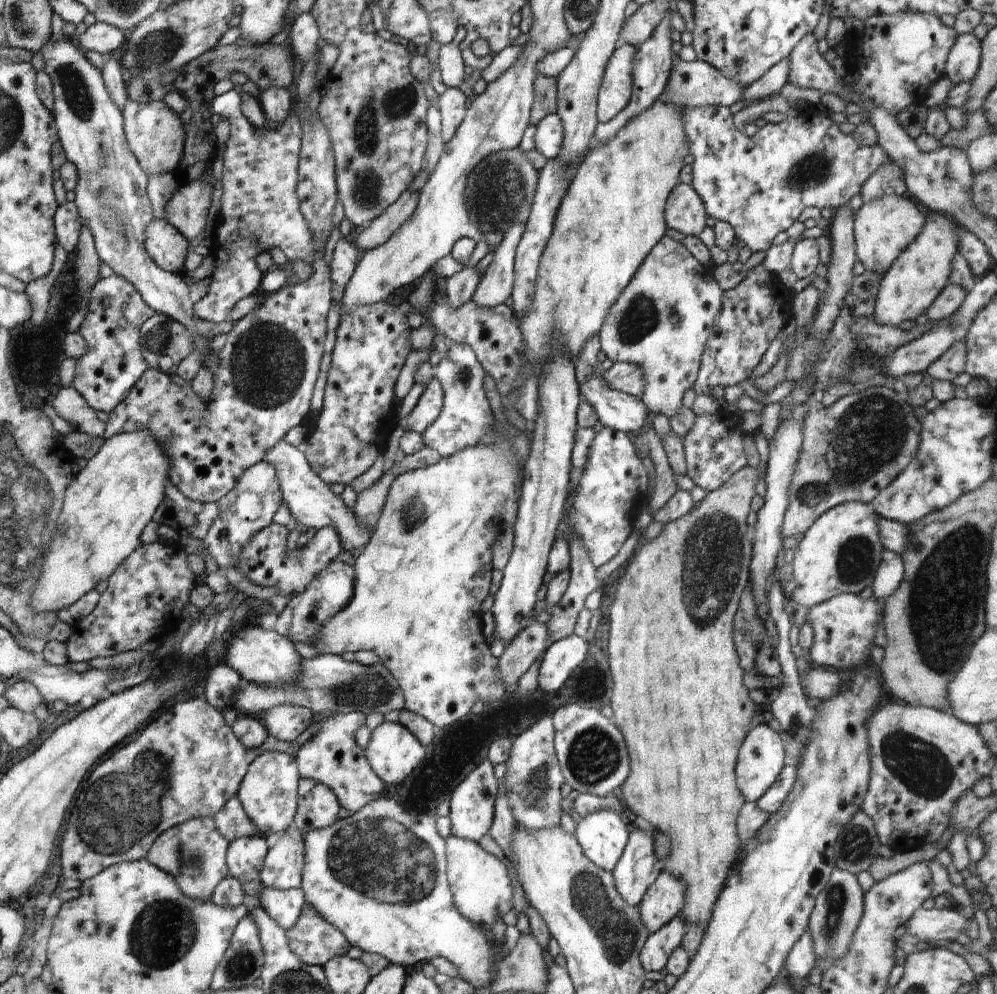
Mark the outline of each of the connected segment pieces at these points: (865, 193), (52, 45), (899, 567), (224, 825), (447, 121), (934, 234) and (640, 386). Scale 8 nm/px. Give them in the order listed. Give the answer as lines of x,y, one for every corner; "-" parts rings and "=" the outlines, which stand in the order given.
886,161
868,177
860,193
865,203
881,196
902,196
906,190
903,170
893,161
=
50,39
43,44
40,54
45,60
44,72
52,81
52,116
59,128
60,144
67,160
77,168
74,204
81,224
92,233
99,259
111,272
135,285
143,300
157,313
187,325
194,340
193,351
199,354
203,366
212,367
219,362
219,357
209,353
209,340
196,326
195,304
188,295
190,282
184,282
180,274
160,268
146,249
147,228
154,218
153,206
146,194
148,178
124,138
122,114
108,88
104,88
101,70
96,70
84,58
82,50
76,44
70,44
70,39
=
884,549
871,584
873,597
878,601
881,598
888,598
900,586
904,571
902,557
895,552
=
238,796
232,798
213,818
216,819
216,828
219,829
219,833
227,837
228,840
262,836
256,828
256,824
245,812
=
447,87
438,98
442,123
441,134
445,143
452,140
458,125
464,118
467,95
468,93
458,87
=
925,212
926,222
920,234
898,255
881,278
873,314
879,325
898,327
904,321
915,321
949,284
952,261
959,250
961,228
965,227
946,213
=
616,361
604,372
603,379
614,390
641,398
645,389
645,374
640,366

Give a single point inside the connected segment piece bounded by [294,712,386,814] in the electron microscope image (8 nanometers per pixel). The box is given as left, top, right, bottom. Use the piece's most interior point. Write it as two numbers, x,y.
333,756

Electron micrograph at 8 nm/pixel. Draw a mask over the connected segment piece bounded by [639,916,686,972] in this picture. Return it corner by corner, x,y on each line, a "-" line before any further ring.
675,916
660,930
648,935
639,952
641,965
646,972
651,970
660,972
666,966
672,951
681,946
686,934
685,929
686,924
682,916

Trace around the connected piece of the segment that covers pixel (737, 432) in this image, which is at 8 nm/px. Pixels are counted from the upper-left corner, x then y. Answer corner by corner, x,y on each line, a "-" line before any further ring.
721,407
712,414
696,416
689,433
682,441
686,476
690,476
695,486
703,488
706,492
720,488
736,471
747,466
744,438
746,433
740,428
738,416
732,414
727,407

